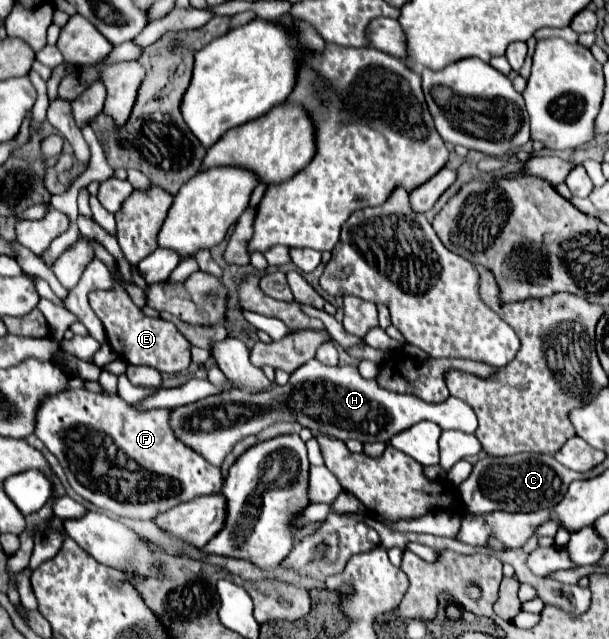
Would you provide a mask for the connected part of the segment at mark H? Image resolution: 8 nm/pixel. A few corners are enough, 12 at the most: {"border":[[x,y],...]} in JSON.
{"border":[[310,360],[286,386],[170,412],[174,436],[220,466],[278,422],[388,442],[432,420],[476,432],[468,404],[428,404]]}

